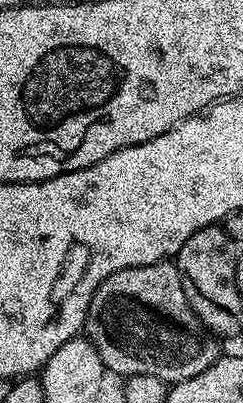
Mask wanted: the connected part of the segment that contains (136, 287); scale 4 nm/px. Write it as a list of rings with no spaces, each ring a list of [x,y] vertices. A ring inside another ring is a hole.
[[[169,260],[139,268],[127,268],[107,276],[107,280],[99,284],[91,300],[83,334],[99,352],[110,375],[159,376],[159,380],[167,384],[176,384],[191,376],[199,376],[199,372],[211,368],[211,364],[215,364],[219,357],[218,339],[212,330],[201,323],[199,316],[195,316],[183,292],[181,274],[177,271],[176,265]]]

